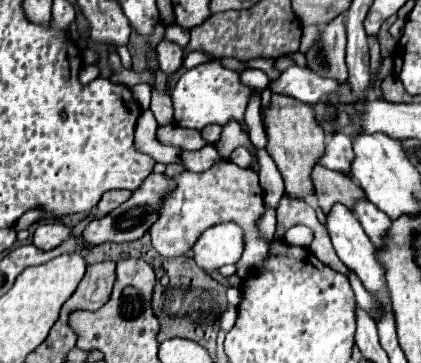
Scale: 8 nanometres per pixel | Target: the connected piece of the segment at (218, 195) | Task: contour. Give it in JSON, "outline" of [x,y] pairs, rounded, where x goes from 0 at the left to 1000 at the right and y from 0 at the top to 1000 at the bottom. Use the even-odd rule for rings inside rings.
{"outline":[[[520,446],[477,479],[439,468],[420,479],[411,496],[420,501],[420,518],[406,529],[406,540],[397,540],[382,601],[354,634],[363,683],[382,705],[435,705],[492,628],[520,612],[563,612],[587,639],[587,683],[577,694],[577,716],[568,716],[563,733],[606,733],[610,744],[620,744],[634,716],[639,678],[634,678],[634,661],[625,661],[610,617],[629,590],[625,523],[615,512],[610,474],[577,468],[553,446]],[[591,634],[596,645],[606,639],[606,650],[596,650],[601,667],[591,667]]]}

